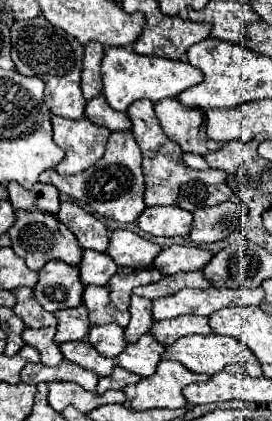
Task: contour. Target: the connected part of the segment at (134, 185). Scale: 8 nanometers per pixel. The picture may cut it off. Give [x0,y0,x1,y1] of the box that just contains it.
[39,131,145,223]

